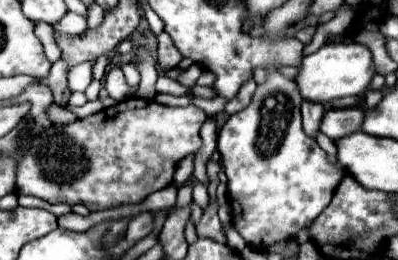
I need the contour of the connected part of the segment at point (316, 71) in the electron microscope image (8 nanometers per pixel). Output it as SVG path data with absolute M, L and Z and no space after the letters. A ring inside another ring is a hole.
M333 40L327 42L323 48L319 48L315 54L303 58L303 66L295 82L305 100L325 102L325 100L345 98L345 96L363 96L373 76L375 76L375 64L367 46L357 42L345 44L341 40Z

